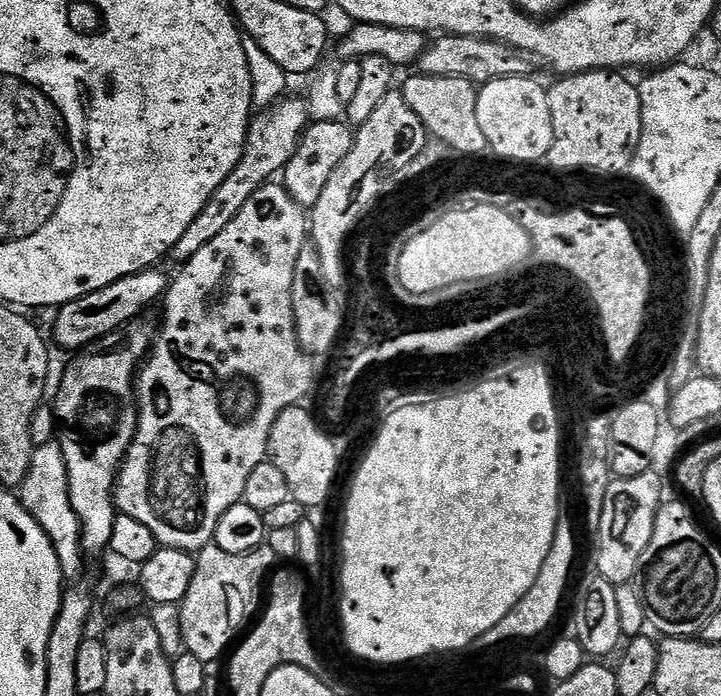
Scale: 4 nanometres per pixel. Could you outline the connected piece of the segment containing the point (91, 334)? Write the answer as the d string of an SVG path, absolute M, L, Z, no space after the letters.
M153 266L145 268L143 272L136 272L133 276L122 278L110 286L102 286L102 290L94 290L94 294L86 294L69 304L61 304L55 309L56 321L52 324L52 336L56 339L56 344L60 348L76 348L72 350L84 350L95 345L104 336L109 336L111 332L119 332L125 328L132 320L143 317L144 312L152 303L159 301L168 290L170 283L169 273L159 272L159 267Z

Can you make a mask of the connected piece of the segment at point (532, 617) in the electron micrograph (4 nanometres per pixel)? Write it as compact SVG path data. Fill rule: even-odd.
M561 514L554 530L554 546L550 546L550 554L546 554L546 562L542 562L542 570L538 570L538 578L534 578L534 586L526 590L524 597L486 634L482 634L481 643L491 644L494 640L499 640L501 636L527 635L532 632L539 632L545 625L550 628L555 625L556 615L560 612L560 603L564 600L564 595L568 592L568 579L572 576L572 567L576 564L576 536L572 533L572 524L568 521L568 516Z

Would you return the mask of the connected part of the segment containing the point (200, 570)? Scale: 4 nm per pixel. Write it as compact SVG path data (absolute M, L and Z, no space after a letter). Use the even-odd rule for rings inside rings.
M215 542L200 549L196 556L194 582L190 582L190 590L186 590L186 598L179 604L184 648L190 654L194 654L194 658L198 658L203 664L211 660L219 660L224 656L224 651L227 653L233 647L234 641L241 635L240 627L248 619L251 621L257 615L256 607L259 604L261 607L262 604L262 596L260 600L260 587L263 584L265 587L266 577L273 571L276 563L277 559L274 550L270 550L267 542L246 554L226 554L226 550L222 550Z

